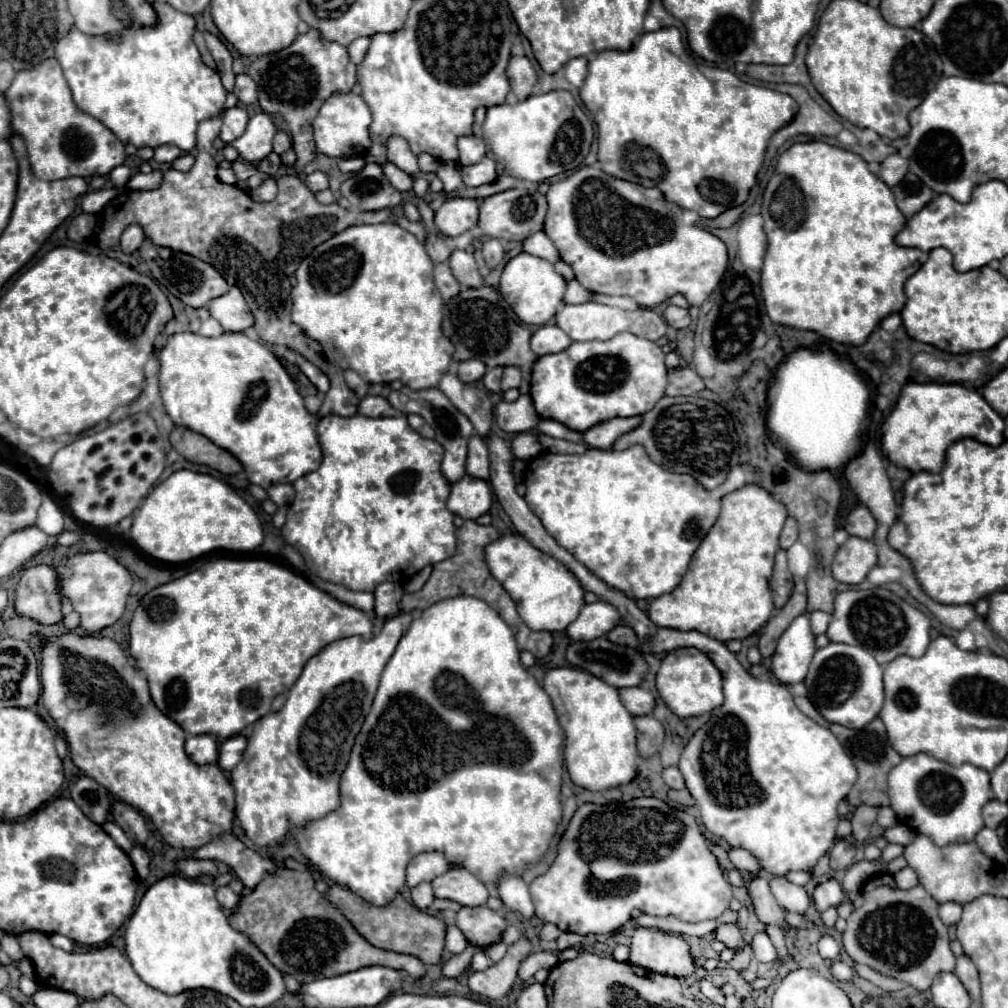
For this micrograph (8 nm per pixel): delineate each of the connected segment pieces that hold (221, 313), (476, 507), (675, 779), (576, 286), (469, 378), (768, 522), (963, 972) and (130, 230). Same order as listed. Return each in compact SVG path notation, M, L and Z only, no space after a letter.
M231 287L229 293L213 299L207 309L225 331L243 331L253 325L253 315L237 287Z
M465 475L451 485L451 495L447 499L449 511L463 519L477 519L491 509L493 503L493 489L483 479L473 479Z
M665 767L663 769L663 781L671 787L671 789L683 789L685 783L683 783L683 775L677 767Z
M573 279L567 283L563 303L585 303L585 301L589 301L589 297L591 297L591 293L577 279Z
M467 359L467 361L459 363L457 375L465 383L475 383L475 381L479 381L485 375L485 371L487 371L485 363L481 363L479 359Z
M751 483L723 495L721 513L695 551L687 575L675 591L651 601L649 619L659 627L695 629L713 635L717 641L747 639L757 633L773 611L769 577L785 519L785 505L775 501L761 485Z
M961 955L957 957L957 967L955 967L955 975L961 979L961 983L967 987L969 995L973 999L979 997L979 973L977 973L977 967L973 965L971 957L967 955Z
M129 225L121 235L121 249L123 253L135 253L145 239L145 233L139 225Z

